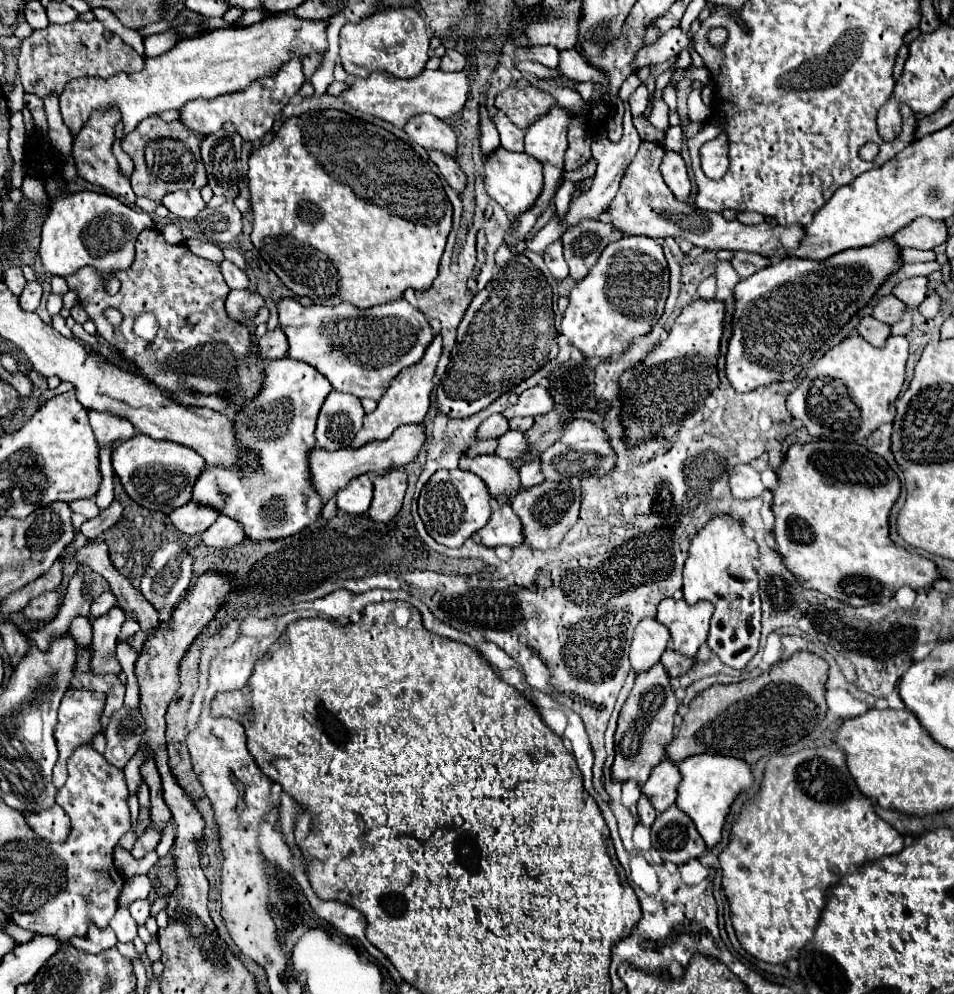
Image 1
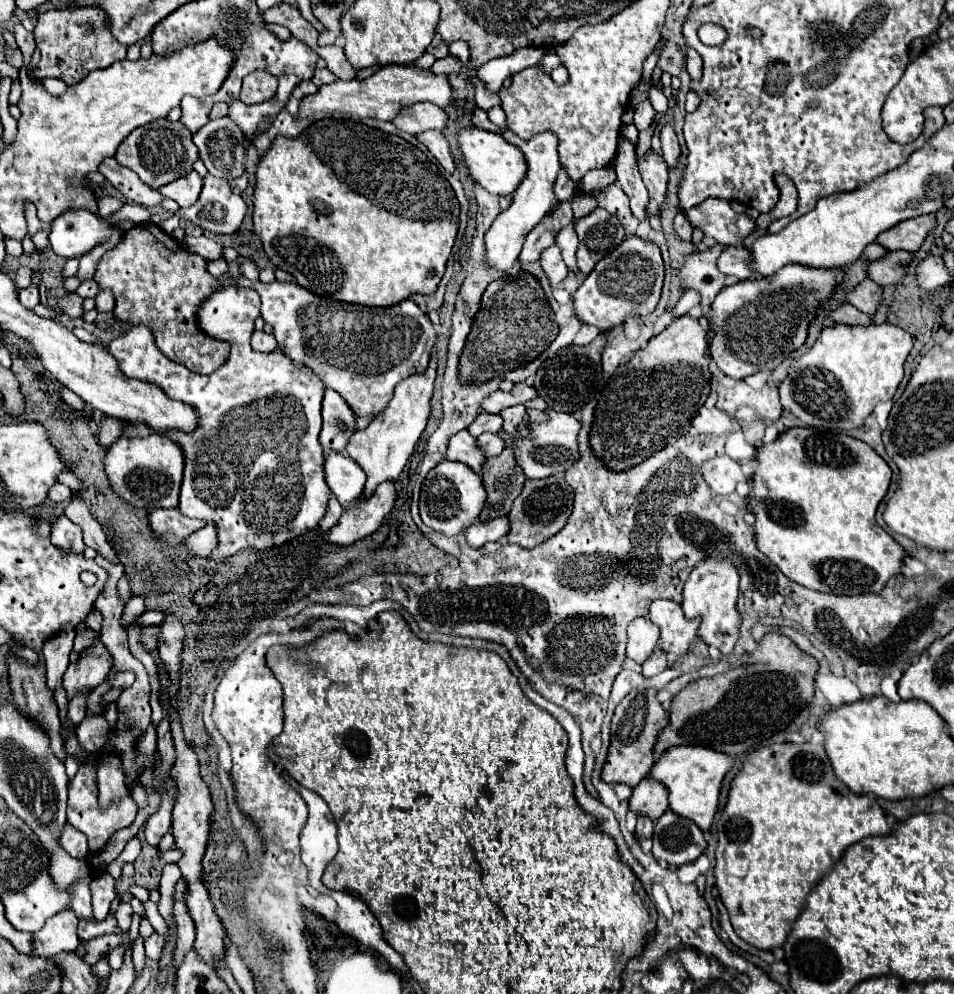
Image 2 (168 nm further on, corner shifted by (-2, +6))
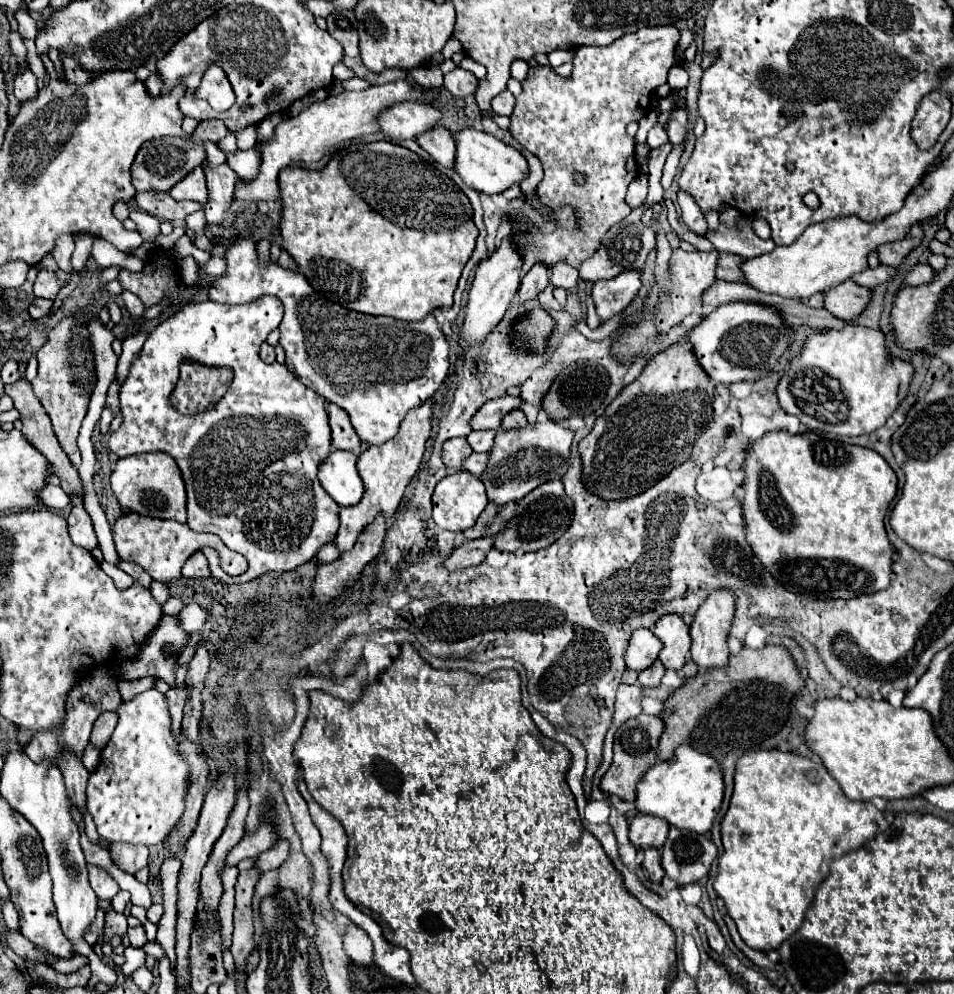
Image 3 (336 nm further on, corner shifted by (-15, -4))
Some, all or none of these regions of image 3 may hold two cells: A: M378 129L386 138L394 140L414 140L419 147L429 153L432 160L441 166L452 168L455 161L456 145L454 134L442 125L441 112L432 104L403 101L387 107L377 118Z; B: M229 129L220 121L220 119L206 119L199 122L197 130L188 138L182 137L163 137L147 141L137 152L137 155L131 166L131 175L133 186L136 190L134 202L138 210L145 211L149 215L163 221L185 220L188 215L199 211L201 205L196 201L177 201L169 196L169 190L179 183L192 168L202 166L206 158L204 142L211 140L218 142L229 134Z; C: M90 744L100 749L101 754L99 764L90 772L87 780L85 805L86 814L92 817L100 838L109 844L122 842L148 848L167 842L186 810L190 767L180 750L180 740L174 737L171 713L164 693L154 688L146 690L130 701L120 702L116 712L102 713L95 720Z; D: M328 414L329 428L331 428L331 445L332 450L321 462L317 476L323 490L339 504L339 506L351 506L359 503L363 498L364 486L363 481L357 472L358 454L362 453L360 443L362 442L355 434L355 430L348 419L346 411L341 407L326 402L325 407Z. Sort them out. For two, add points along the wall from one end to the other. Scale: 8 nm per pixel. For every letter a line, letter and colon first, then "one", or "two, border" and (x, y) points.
A: two, border (441, 124), (435, 123), (413, 139)
B: two, border (136, 192), (148, 190), (168, 192)
C: two, border (116, 712), (117, 722), (102, 750)
D: two, border (332, 448), (350, 450), (357, 454)

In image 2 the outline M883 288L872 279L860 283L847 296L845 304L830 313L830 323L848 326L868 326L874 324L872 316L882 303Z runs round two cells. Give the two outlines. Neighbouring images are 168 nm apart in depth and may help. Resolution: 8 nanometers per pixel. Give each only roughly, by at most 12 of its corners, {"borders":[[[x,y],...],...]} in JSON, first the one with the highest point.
{"borders":[[[868,278],[846,301],[874,316],[882,303],[882,286]],[[845,302],[830,313],[830,323],[848,326],[874,324],[871,315]]]}

